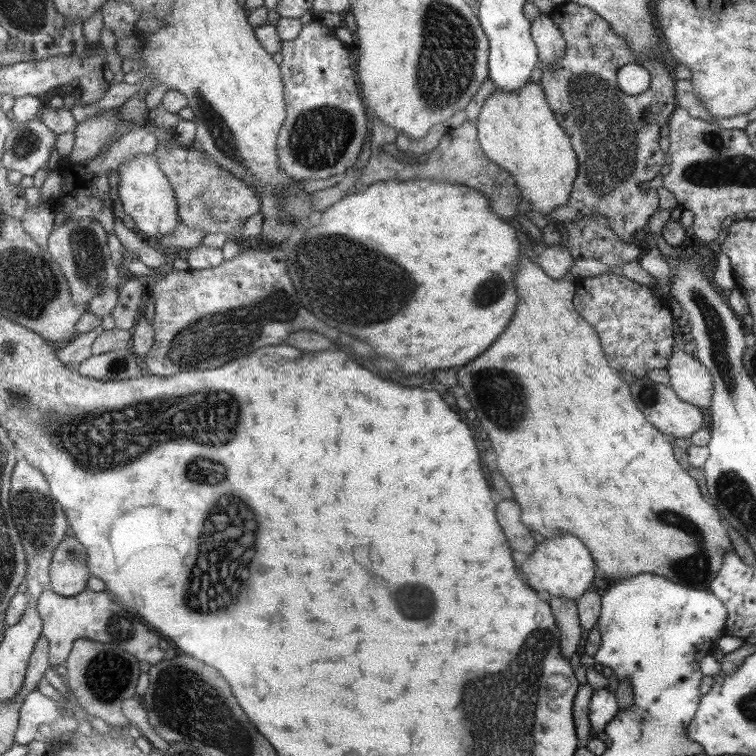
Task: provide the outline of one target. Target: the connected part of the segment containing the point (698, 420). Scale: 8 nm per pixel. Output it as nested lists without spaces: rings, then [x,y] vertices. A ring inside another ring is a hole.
[[[647,376],[636,378],[630,386],[635,402],[642,409],[646,418],[663,434],[687,439],[702,429],[704,414],[700,411],[700,407],[682,402],[671,386],[652,382]]]

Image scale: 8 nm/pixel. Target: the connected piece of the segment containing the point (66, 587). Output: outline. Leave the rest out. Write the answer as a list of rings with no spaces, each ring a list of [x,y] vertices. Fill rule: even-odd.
[[[69,535],[55,552],[50,566],[51,589],[65,597],[82,593],[92,576],[88,570],[88,550],[75,535]]]

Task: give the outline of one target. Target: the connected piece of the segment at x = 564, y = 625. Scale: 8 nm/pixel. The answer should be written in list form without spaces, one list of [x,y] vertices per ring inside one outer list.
[[[552,597],[550,605],[552,613],[555,614],[556,625],[560,629],[560,653],[562,657],[570,660],[582,640],[576,601],[566,597]]]

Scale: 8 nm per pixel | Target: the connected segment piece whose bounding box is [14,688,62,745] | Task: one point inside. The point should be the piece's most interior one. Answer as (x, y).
(37, 709)

